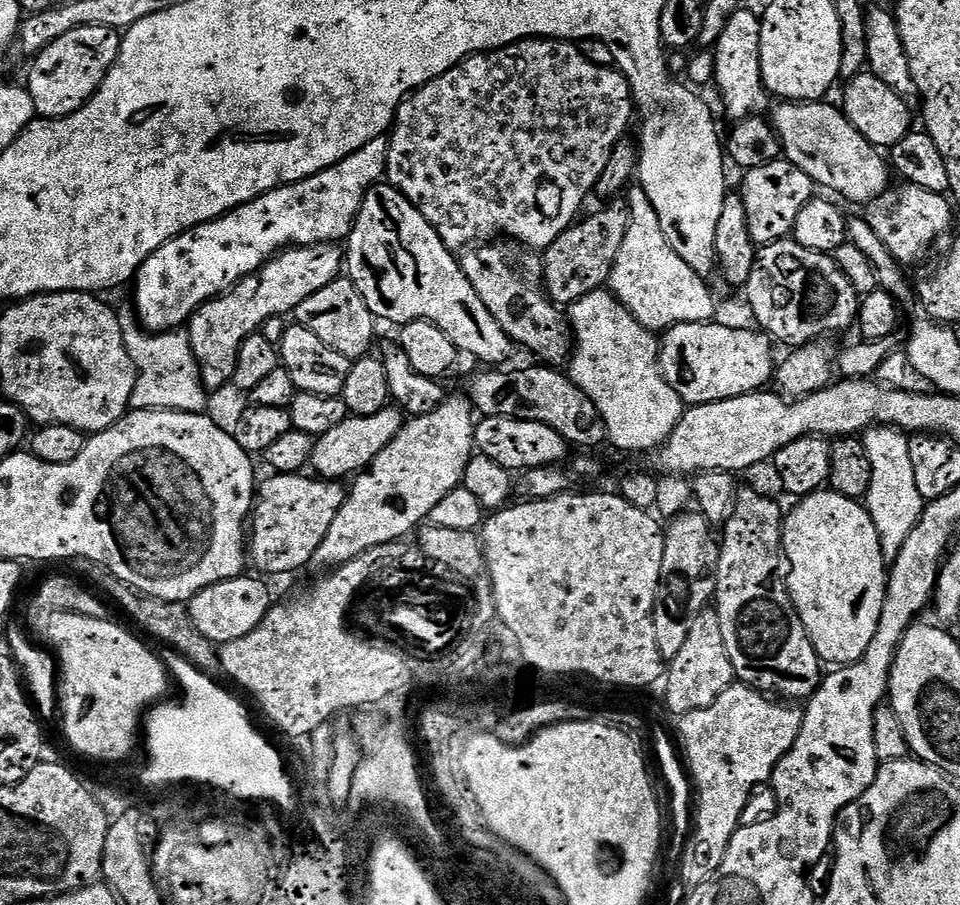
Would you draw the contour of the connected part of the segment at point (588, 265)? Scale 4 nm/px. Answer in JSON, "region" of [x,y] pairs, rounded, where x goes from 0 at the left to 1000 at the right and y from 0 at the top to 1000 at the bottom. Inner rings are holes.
{"region":[[[646,223],[634,224],[626,234],[601,242],[572,274],[566,275],[567,318],[576,336],[595,338],[610,329],[610,325],[624,323],[632,315],[640,285],[644,285],[644,272],[648,272],[654,249],[653,229],[649,224],[642,224]]]}

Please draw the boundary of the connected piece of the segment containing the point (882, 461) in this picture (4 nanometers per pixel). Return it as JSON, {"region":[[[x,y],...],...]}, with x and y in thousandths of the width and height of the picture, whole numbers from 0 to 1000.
{"region":[[[917,469],[899,478],[898,485],[907,515],[906,540],[901,548],[900,558],[915,588],[922,620],[928,623],[933,619],[944,594],[948,592],[948,587],[954,583],[965,555],[953,536],[947,483],[939,474]]]}

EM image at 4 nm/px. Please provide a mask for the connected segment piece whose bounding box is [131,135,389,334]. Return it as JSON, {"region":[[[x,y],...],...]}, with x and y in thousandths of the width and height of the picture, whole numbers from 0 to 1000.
{"region":[[[403,149],[390,152],[348,183],[318,199],[294,203],[226,243],[194,254],[160,276],[142,299],[136,315],[143,355],[158,369],[186,364],[216,331],[230,327],[293,278],[361,266],[377,219],[389,203],[401,198],[404,156]]]}

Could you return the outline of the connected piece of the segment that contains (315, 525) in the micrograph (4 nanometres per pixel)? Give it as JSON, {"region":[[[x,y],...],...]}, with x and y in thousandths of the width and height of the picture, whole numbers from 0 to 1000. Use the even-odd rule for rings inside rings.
{"region":[[[283,524],[280,527],[280,530],[270,531],[265,549],[256,610],[268,633],[276,632],[271,633],[276,638],[296,636],[328,620],[331,603],[335,603],[335,594],[340,594],[344,586],[344,577],[348,577],[358,557],[360,539],[357,534],[326,528],[321,524]]]}

